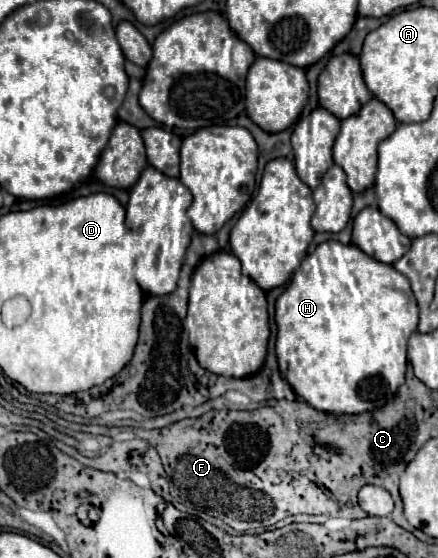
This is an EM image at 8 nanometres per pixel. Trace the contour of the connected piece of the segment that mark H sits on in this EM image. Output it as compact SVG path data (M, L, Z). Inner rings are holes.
M327 240L307 256L287 290L275 302L277 358L281 376L297 396L331 414L361 414L387 404L405 382L407 340L417 330L419 308L409 280L393 266L365 256L353 244Z

